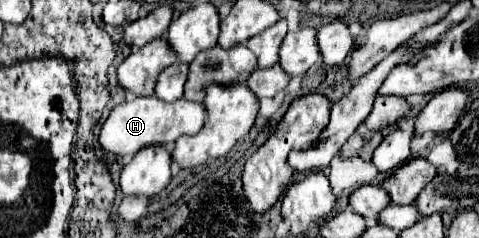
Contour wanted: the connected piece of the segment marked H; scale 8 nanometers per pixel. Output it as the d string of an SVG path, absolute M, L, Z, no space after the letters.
M138 96L116 106L100 130L100 146L106 154L114 156L134 156L138 150L154 144L168 146L178 140L178 136L194 136L204 126L206 110L198 102L180 98L172 104L158 100L156 96Z

